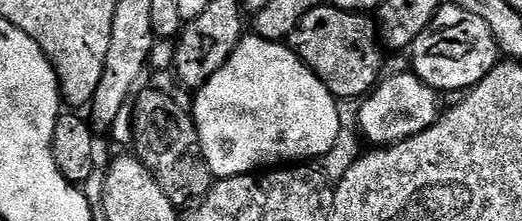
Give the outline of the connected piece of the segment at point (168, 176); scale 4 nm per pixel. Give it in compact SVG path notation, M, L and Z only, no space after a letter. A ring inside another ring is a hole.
M141 90L135 96L133 107L133 139L131 146L134 154L140 162L150 169L154 181L162 185L162 193L170 197L170 201L177 205L192 205L204 198L212 189L214 176L206 165L204 154L200 151L200 138L196 132L196 120L191 114L184 112L184 107L180 103L175 103L164 91L144 91Z

